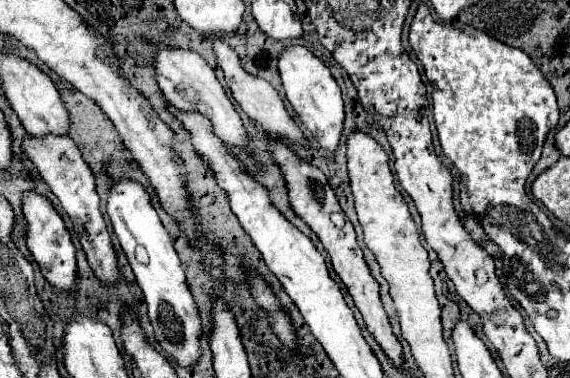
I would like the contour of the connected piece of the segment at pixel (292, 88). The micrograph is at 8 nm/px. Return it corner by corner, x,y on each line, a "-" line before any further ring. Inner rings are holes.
292,46
284,50
284,54
280,56
278,68
286,90
286,98
292,104
294,112
298,114
302,124
312,132
318,144
334,154
338,150
340,134
344,130
344,102
340,96
340,86
332,78
328,66
320,58
316,58
310,50
302,46

